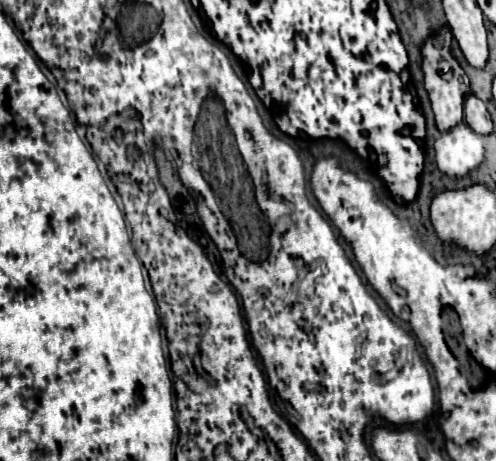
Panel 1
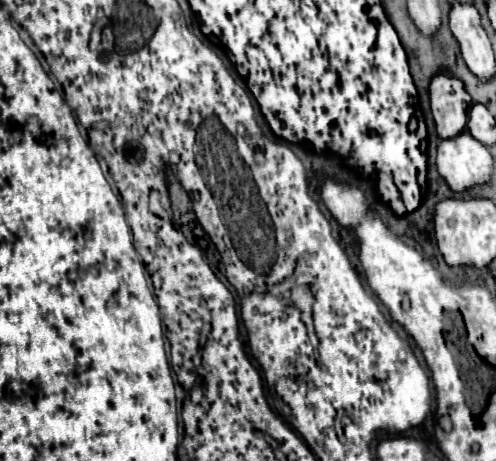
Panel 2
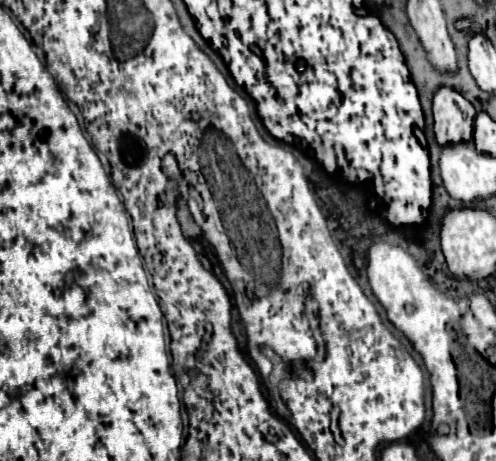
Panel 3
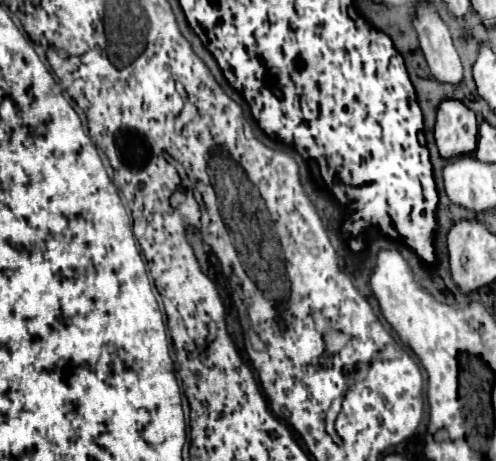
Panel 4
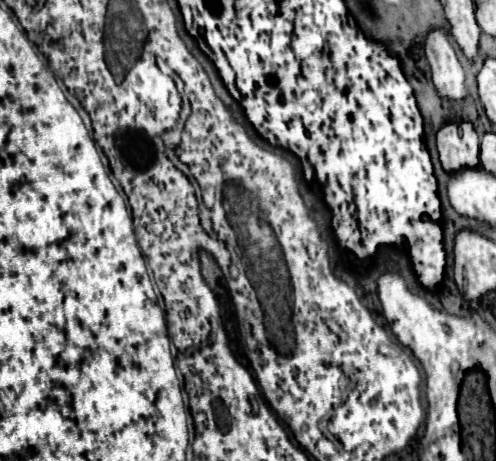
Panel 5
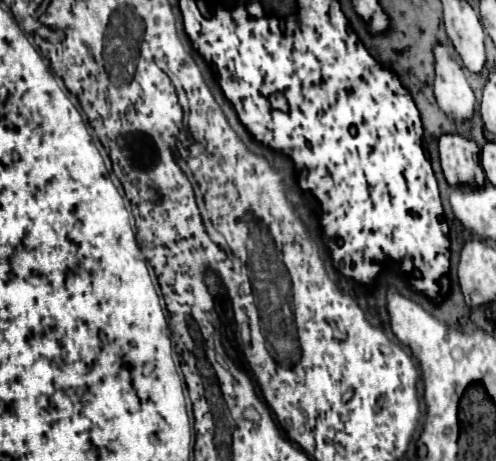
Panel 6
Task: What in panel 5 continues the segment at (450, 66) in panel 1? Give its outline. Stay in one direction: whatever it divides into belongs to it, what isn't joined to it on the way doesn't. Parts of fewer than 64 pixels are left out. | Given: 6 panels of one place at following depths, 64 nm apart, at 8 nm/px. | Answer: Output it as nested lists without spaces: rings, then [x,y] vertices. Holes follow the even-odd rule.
[[[470,122],[446,124],[438,130],[438,154],[444,172],[452,174],[462,168],[480,166],[480,140]]]

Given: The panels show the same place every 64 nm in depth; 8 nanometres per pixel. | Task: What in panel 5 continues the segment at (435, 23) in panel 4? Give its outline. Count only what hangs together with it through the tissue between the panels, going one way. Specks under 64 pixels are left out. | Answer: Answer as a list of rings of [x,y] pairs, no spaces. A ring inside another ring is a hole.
[[[432,30],[426,38],[426,58],[432,68],[432,80],[442,100],[464,100],[468,88],[464,82],[464,68],[456,58],[452,44],[444,30]]]

